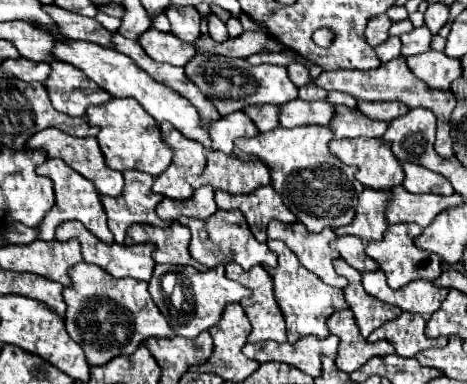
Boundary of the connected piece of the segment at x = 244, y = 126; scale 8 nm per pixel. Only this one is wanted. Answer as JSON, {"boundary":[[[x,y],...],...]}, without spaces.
{"boundary":[[[234,112],[226,118],[220,118],[218,124],[210,126],[210,140],[212,140],[212,150],[222,150],[226,154],[234,152],[234,140],[244,136],[252,138],[258,134],[254,124],[250,124],[250,118],[244,112]]]}

